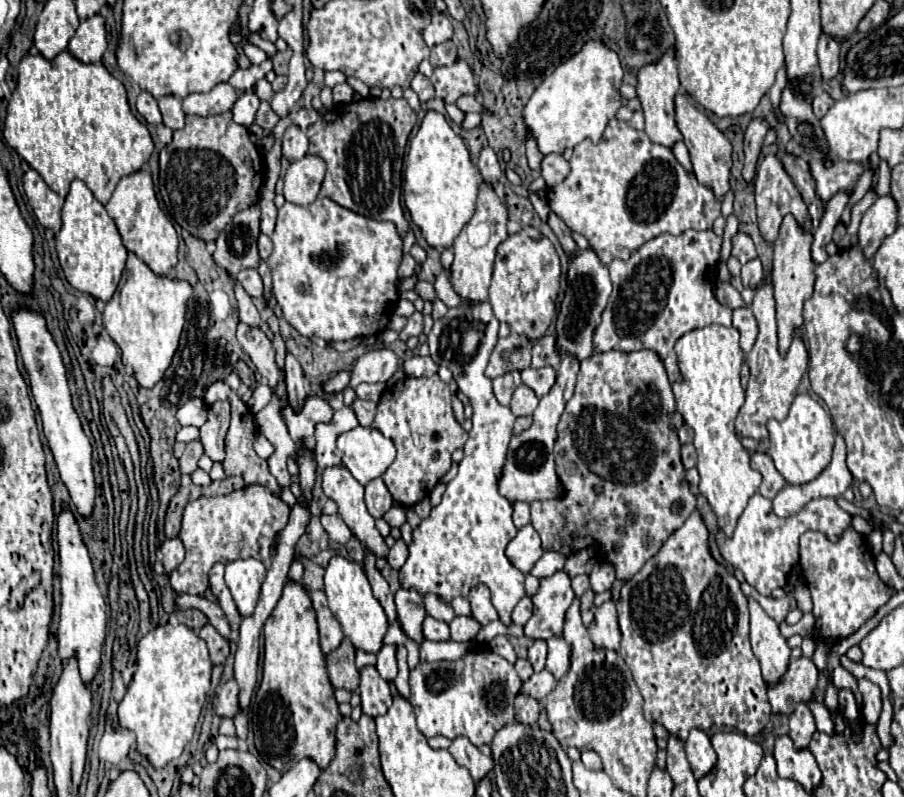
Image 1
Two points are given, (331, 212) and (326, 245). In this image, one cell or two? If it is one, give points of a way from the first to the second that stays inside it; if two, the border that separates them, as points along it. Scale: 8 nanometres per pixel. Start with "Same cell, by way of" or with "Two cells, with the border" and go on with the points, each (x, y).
Same cell, by way of (329, 230)

